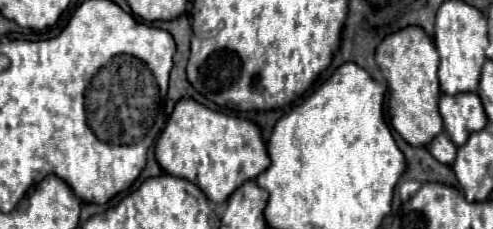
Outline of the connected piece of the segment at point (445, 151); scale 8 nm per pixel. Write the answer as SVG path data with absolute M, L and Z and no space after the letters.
M439 134L427 148L429 148L429 152L435 156L435 160L439 160L441 164L447 164L447 166L453 164L457 146L449 140L447 134Z

